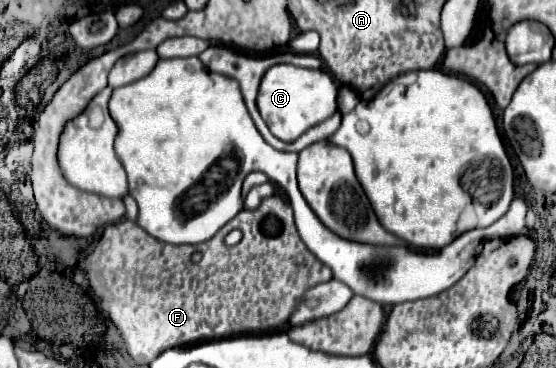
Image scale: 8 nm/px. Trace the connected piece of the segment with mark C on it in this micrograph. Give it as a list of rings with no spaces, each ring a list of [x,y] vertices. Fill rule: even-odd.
[[[276,65],[264,75],[258,91],[258,109],[274,137],[282,141],[296,141],[304,131],[326,121],[332,117],[332,113],[338,111],[336,91],[338,85],[328,71],[304,69],[296,65]]]

